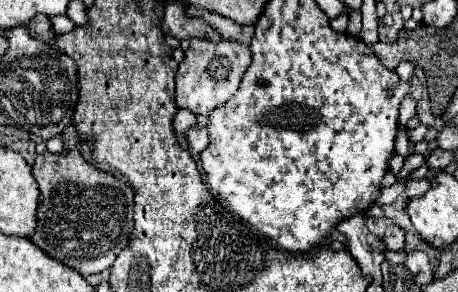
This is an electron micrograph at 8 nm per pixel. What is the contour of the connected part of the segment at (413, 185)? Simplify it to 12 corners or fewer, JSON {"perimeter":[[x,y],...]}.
{"perimeter":[[411,180],[409,196],[423,196],[429,190],[429,180]]}

